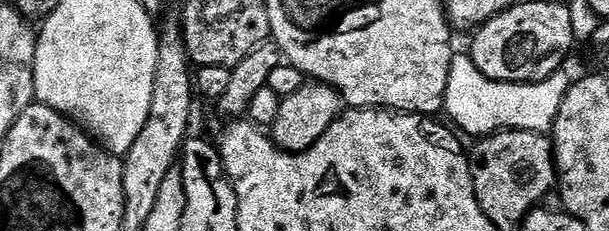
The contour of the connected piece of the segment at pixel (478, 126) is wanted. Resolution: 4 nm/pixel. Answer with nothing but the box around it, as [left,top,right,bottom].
[444,53,570,137]

